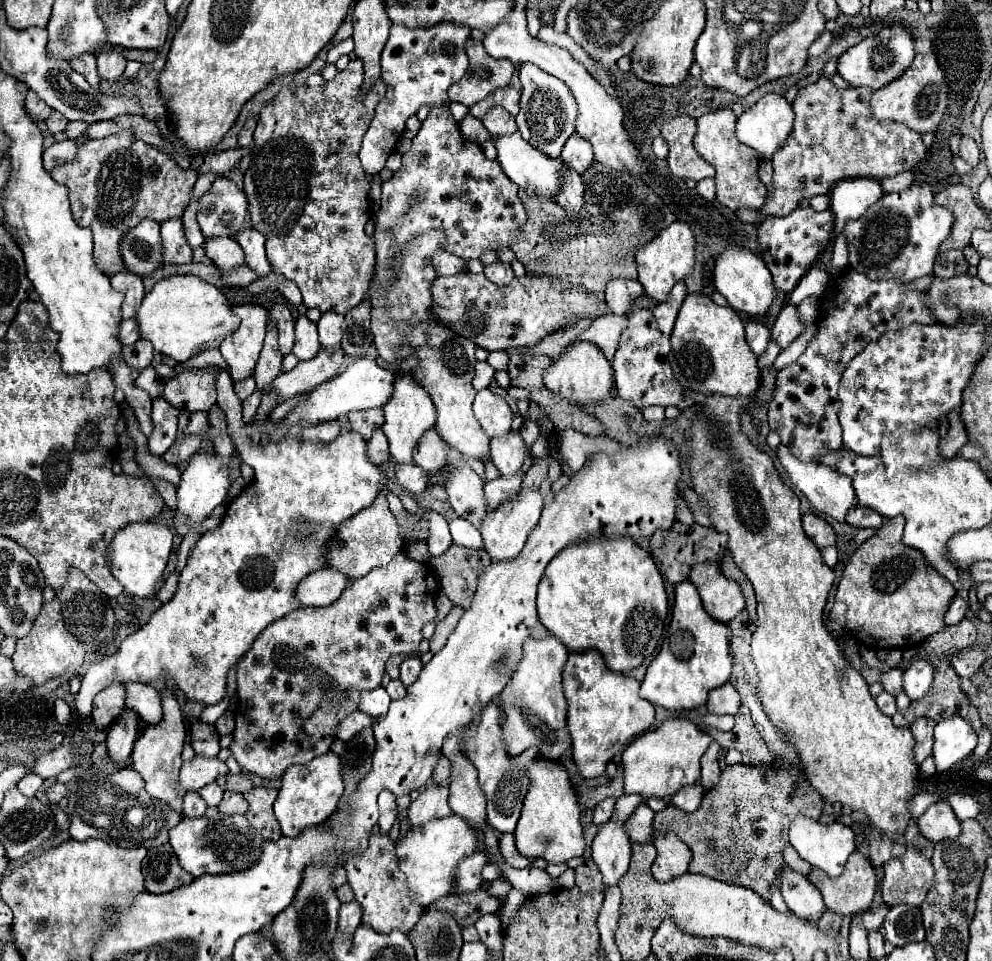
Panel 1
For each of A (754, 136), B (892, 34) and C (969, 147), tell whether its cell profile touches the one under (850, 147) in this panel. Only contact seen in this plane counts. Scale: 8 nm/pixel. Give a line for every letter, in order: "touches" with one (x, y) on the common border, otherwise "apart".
A: touches (789, 133)
B: touches (862, 85)
C: apart

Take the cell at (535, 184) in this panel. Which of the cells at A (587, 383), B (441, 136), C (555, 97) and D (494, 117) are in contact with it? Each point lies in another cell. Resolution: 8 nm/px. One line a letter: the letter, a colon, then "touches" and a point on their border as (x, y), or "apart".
A: apart
B: touches (507, 175)
C: touches (536, 147)
D: touches (505, 135)

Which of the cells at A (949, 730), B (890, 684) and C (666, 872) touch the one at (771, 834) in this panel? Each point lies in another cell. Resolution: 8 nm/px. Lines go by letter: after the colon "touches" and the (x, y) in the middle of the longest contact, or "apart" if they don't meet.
A: apart
B: apart
C: touches (682, 841)

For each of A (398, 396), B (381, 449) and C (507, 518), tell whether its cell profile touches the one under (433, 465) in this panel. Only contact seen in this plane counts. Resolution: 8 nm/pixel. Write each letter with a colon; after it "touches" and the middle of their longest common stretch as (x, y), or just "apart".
A: touches (418, 442)
B: apart
C: apart

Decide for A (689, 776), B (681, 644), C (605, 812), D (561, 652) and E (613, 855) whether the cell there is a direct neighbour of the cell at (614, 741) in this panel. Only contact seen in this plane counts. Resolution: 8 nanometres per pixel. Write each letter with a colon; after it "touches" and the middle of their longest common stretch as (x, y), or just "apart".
A: touches (635, 737)
B: touches (643, 697)
C: apart
D: touches (565, 699)
E: apart

